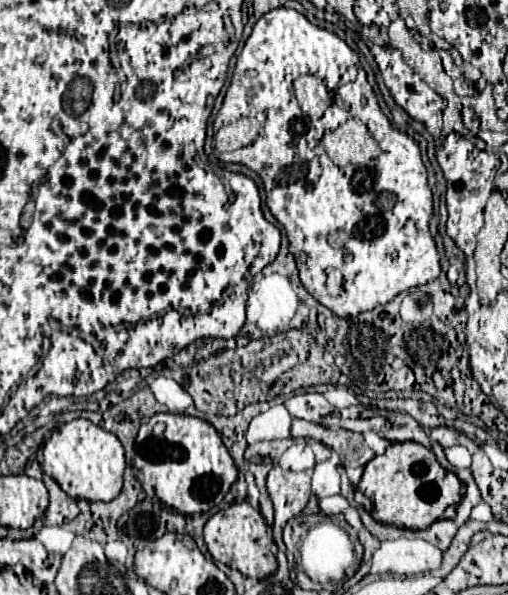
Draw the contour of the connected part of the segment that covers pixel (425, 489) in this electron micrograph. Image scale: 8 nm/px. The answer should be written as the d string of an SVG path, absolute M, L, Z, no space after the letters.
M417 442L389 444L383 456L375 456L365 466L357 490L371 500L371 516L377 522L413 530L427 528L445 512L447 506L457 506L461 502L461 480L437 462L433 450Z

